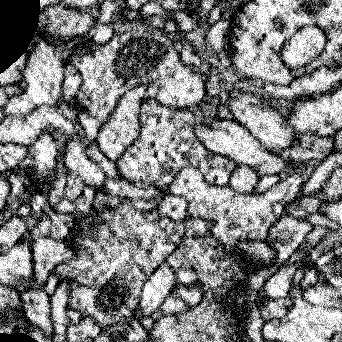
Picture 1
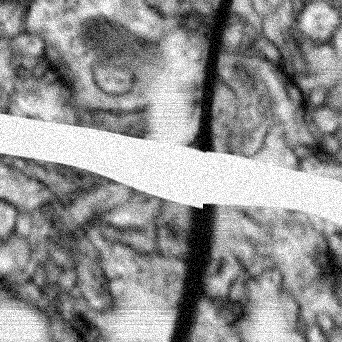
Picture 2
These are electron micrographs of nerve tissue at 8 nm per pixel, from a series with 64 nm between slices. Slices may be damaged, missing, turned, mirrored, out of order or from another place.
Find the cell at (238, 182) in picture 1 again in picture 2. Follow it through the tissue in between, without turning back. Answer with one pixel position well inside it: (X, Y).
(140, 240)

